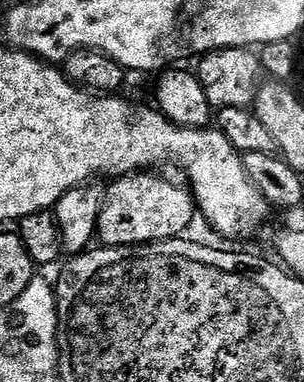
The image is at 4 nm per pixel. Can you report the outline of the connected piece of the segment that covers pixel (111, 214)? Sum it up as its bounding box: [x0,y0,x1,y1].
[97,172,198,246]

